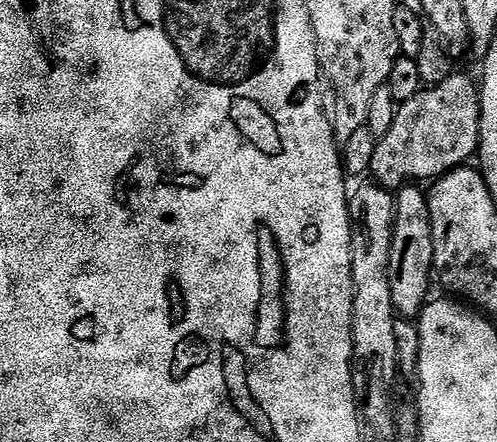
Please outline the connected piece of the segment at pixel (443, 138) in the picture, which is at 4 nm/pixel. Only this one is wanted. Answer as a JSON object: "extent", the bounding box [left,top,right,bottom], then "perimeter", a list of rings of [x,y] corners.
{"extent":[370,72,480,190],"perimeter":[[[453,72],[444,80],[424,87],[413,98],[396,107],[393,127],[376,141],[370,163],[372,179],[388,190],[398,190],[412,182],[438,179],[452,169],[466,165],[478,153],[480,138],[480,96],[478,85],[465,74]]]}

